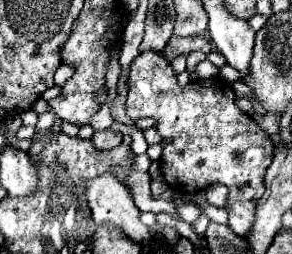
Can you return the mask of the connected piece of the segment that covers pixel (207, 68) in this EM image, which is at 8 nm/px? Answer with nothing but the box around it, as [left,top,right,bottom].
[195,61,219,79]

